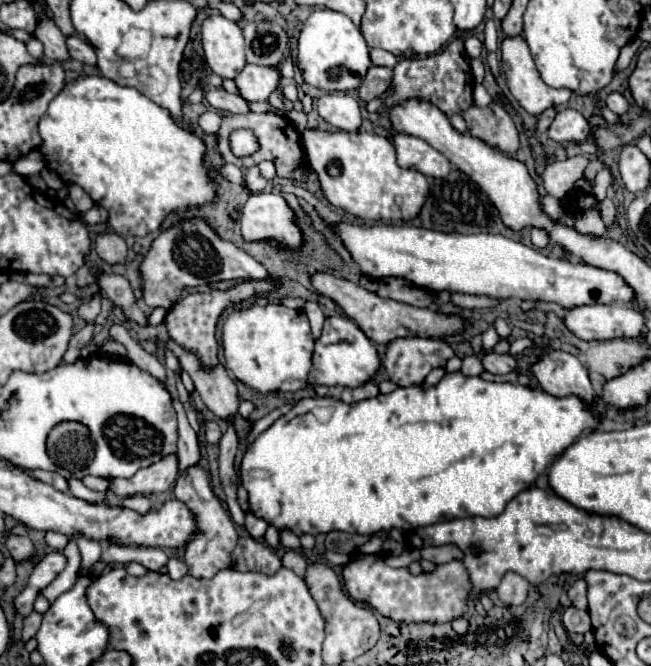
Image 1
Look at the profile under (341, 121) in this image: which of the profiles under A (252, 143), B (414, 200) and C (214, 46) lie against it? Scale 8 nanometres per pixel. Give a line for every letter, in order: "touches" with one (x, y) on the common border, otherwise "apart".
A: apart
B: touches (349, 131)
C: apart

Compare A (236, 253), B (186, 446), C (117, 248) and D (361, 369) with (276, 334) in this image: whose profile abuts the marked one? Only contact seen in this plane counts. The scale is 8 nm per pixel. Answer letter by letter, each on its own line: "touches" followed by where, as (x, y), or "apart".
A: apart
B: apart
C: apart
D: touches (311, 362)

